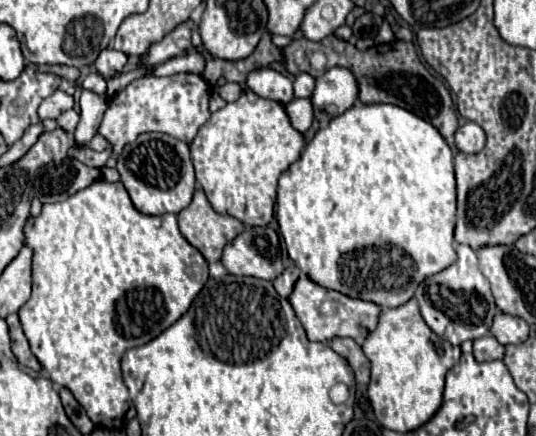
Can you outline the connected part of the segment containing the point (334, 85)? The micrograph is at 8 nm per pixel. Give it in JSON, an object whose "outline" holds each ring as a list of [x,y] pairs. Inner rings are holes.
{"outline":[[[334,67],[316,79],[316,89],[312,93],[314,117],[320,125],[328,125],[332,117],[342,115],[358,99],[358,83],[350,69]]]}

